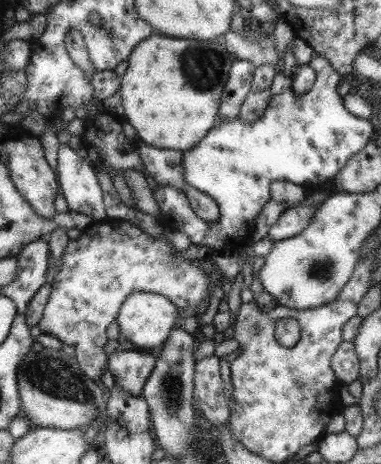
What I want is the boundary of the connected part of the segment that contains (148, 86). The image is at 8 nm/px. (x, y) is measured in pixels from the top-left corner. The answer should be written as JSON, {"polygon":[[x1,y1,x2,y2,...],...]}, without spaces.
{"polygon":[[152,34,145,40,141,40,137,46,131,50,127,58,127,69,120,78,119,96,121,97,121,106,125,112,125,120,136,130,140,142,158,149,171,149,176,151,185,151,195,146,201,140,207,131,216,123,216,116,219,108,219,98,223,91,223,85,228,79,228,73,233,62,230,55,225,51,220,41,201,41,187,38,169,38,158,34]]}

